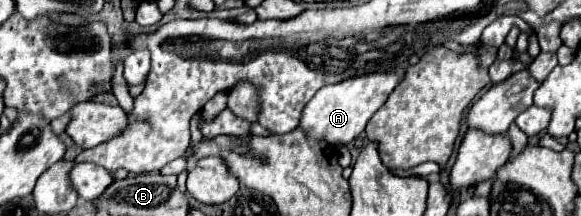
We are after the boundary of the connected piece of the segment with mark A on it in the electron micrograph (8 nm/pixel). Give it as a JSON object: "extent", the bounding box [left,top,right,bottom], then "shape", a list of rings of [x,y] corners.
{"extent":[301,71,399,143],"shape":[[[375,71],[367,75],[359,75],[335,85],[327,85],[315,93],[315,97],[307,103],[301,117],[301,127],[307,135],[315,139],[323,139],[327,143],[351,143],[367,125],[367,121],[385,105],[391,91],[397,87],[399,75],[395,71]]]}

